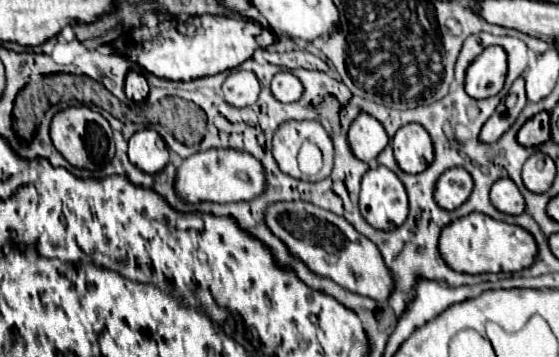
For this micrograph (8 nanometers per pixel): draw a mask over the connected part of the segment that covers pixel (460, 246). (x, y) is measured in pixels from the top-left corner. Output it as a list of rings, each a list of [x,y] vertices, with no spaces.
[[[473,212],[449,224],[439,238],[439,250],[443,260],[457,270],[467,274],[485,274],[485,272],[521,272],[535,262],[539,252],[535,238],[521,226],[511,226],[507,222],[493,220],[491,216]]]

